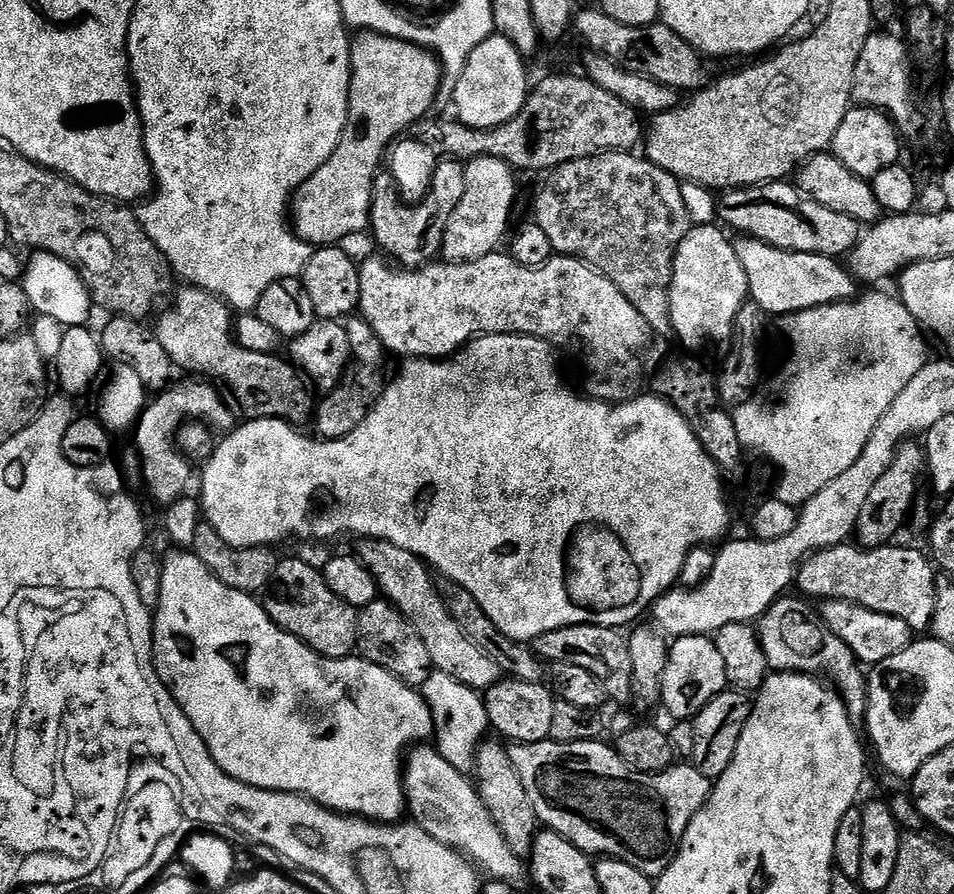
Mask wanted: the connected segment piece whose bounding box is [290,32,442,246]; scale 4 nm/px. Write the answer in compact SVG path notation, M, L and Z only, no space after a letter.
M364 32L355 37L352 46L352 77L350 78L350 98L348 99L348 121L346 122L346 130L342 130L342 138L338 150L334 150L334 154L330 154L330 158L326 158L326 162L322 166L318 166L318 170L310 178L306 178L306 182L302 182L302 186L296 191L295 197L290 205L290 216L294 221L294 231L302 240L308 241L313 246L339 245L340 240L344 240L347 236L356 236L360 231L369 227L372 218L372 191L376 185L376 173L381 171L382 161L385 159L386 153L393 147L398 140L401 139L411 129L414 122L421 121L429 115L428 112L432 108L432 103L436 100L436 87L442 81L442 65L435 55L429 49L420 47L419 44L412 44L406 40L396 40L394 36L379 36L377 32Z

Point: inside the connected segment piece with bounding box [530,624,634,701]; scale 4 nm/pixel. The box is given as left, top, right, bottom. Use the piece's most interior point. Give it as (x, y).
(604, 651)

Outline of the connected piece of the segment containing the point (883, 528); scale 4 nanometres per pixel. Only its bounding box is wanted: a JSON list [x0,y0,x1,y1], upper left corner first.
[855,442,926,548]

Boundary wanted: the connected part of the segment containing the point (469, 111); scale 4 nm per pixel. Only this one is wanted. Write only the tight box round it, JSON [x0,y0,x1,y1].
[455,36,530,128]

